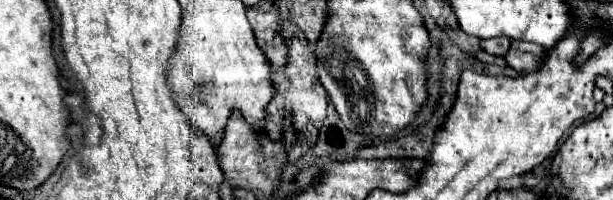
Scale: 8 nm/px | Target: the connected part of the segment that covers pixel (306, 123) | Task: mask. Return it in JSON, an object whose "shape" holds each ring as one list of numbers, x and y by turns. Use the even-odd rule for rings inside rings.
{"shape":[[288,22,288,28,282,26,286,44,288,44,288,64,286,64,286,72,284,74,276,74,272,72,274,78,274,86,278,88,278,98,274,98,274,104,270,104,270,108,266,108,268,114,268,138,274,142,282,142,282,122,284,116,290,114,292,124,296,128,298,134,298,142,294,148,288,150,288,158,290,162,296,162,300,156,306,154,306,150,310,150,316,142,318,142,318,132,322,128,322,122,326,118,326,108,328,108,328,94,324,90,324,86,318,80,318,70,316,70,316,56,310,48,310,42,306,40,306,36,302,34,302,30],[300,36,300,38,298,38]]}

